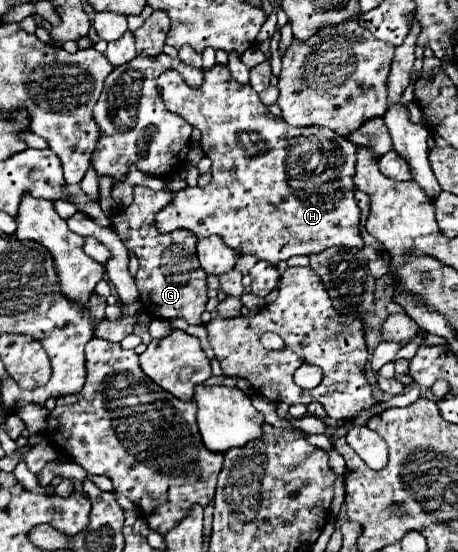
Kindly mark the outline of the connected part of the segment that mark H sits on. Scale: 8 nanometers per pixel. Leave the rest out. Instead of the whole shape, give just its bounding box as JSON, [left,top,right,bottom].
[155,65,365,265]

